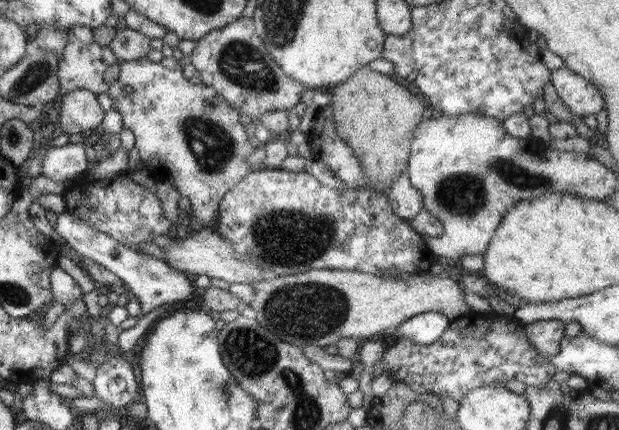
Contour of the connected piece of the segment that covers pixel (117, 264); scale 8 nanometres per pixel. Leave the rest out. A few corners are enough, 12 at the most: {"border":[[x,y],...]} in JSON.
{"border":[[64,211],[53,228],[141,302],[187,302],[195,278]]}

